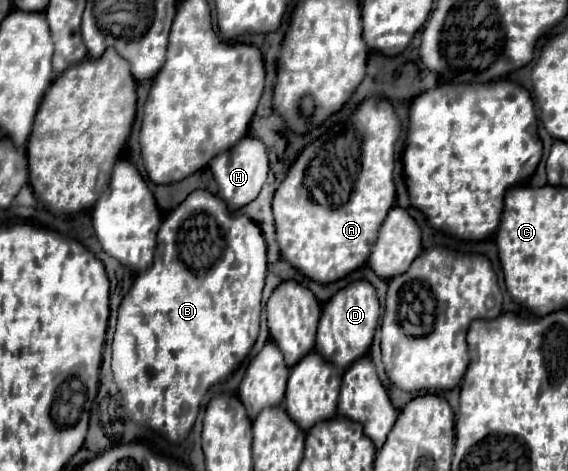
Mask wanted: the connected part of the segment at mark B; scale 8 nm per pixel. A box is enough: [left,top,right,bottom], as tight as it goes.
[112,190,266,444]

